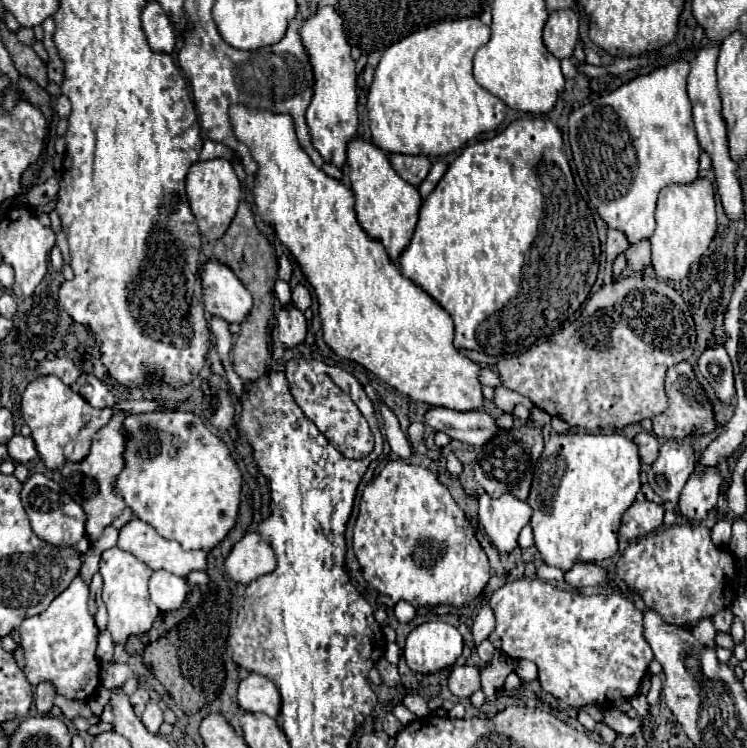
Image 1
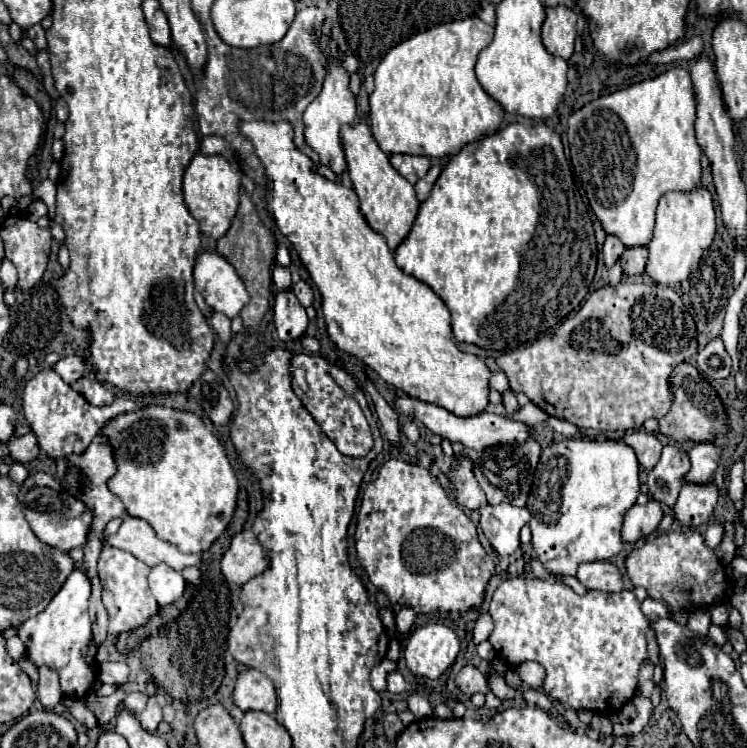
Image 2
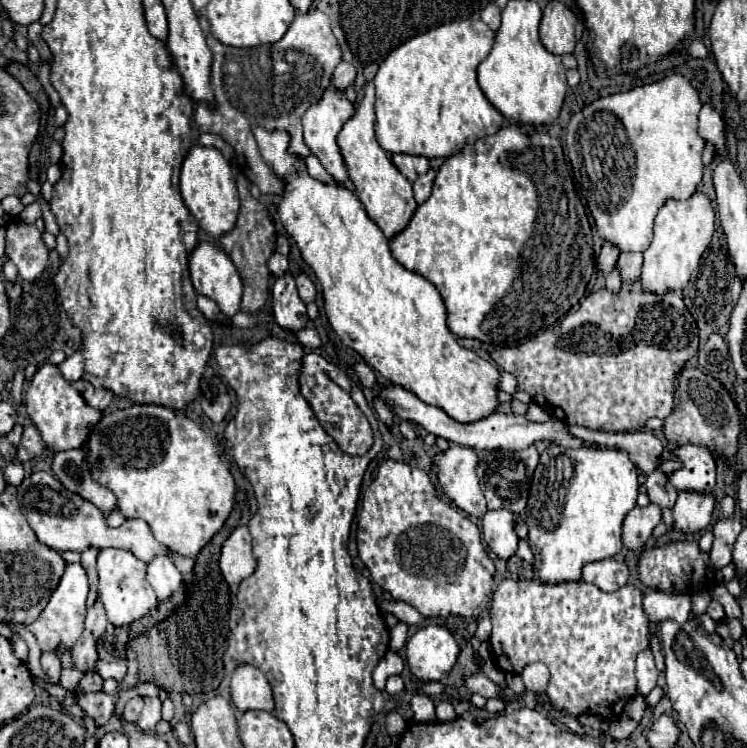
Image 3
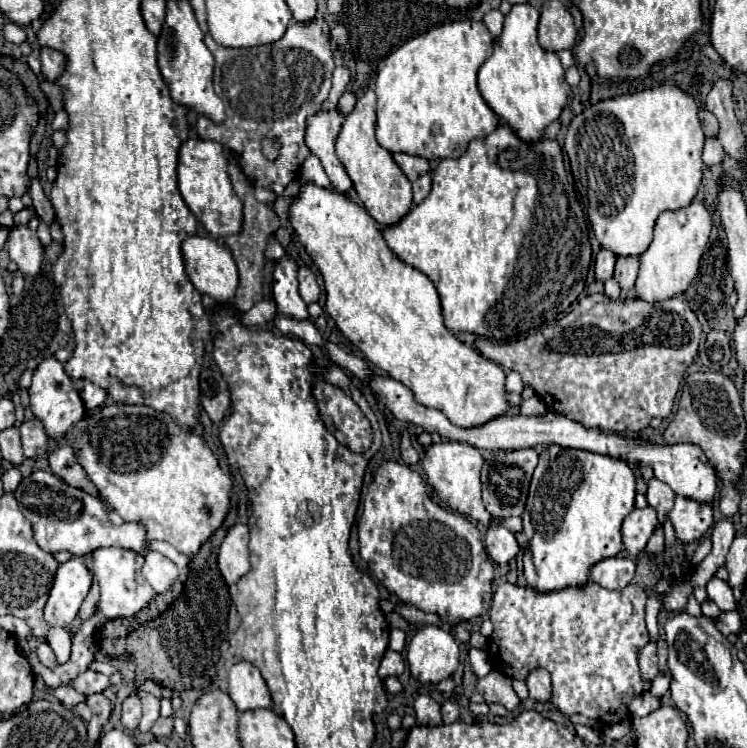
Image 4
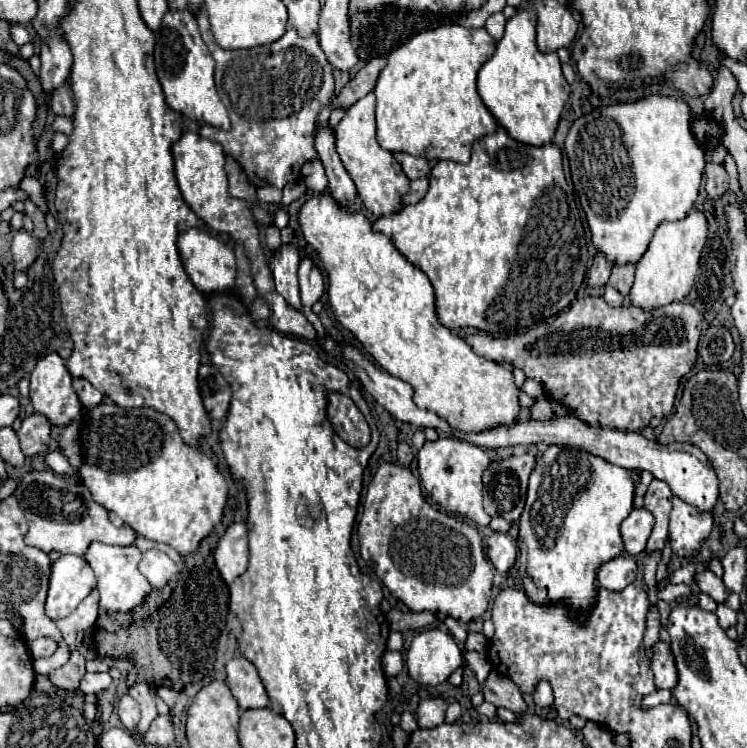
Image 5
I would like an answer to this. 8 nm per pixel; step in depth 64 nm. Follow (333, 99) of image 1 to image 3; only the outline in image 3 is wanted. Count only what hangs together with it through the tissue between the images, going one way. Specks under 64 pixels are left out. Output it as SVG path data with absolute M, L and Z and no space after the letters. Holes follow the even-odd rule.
M330 86L324 90L322 98L312 104L304 118L302 118L302 124L304 124L304 142L306 146L312 150L312 154L322 162L322 166L334 176L334 180L338 182L344 182L348 178L348 172L346 172L346 164L344 164L344 158L340 154L340 148L338 148L338 142L336 142L336 136L342 128L344 122L348 122L350 118L354 116L354 104L346 98L344 90L338 90L336 86Z

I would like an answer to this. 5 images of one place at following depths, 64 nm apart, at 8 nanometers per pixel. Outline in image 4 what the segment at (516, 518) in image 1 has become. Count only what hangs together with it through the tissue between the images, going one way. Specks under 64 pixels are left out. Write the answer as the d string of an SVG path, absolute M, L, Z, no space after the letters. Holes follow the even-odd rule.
M492 518L486 530L486 552L498 564L508 564L518 552L516 536L504 526L504 518Z

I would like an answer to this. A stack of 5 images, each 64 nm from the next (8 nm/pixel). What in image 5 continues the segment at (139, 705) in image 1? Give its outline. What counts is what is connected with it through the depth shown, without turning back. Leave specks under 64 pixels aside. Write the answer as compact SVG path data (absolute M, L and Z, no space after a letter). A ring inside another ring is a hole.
M128 694L122 696L122 700L118 704L118 716L120 716L122 724L130 732L134 732L136 726L138 726L138 720L140 720L140 706L138 706L138 702L132 696L128 696Z

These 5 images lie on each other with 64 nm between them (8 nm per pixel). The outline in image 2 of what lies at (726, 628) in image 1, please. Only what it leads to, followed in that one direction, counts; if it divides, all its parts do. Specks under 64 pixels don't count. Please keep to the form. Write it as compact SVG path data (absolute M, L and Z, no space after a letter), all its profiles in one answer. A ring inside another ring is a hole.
M718 604L718 606L712 606L710 608L710 616L712 616L712 624L720 626L720 628L726 628L728 626L728 608L724 604Z

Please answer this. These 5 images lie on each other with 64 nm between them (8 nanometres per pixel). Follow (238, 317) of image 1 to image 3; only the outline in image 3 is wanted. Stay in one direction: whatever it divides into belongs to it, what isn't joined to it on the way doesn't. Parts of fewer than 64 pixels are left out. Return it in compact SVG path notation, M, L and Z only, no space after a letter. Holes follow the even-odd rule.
M198 242L198 246L190 254L190 276L192 276L192 284L194 284L196 292L214 300L222 314L232 318L240 310L244 284L238 276L238 270L232 264L232 260L218 246L214 246L210 242Z

